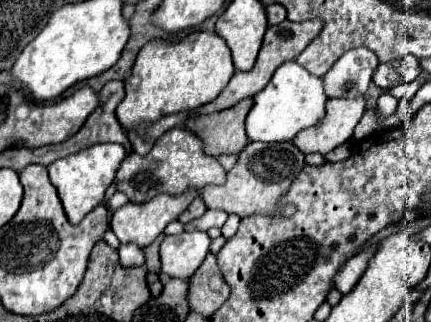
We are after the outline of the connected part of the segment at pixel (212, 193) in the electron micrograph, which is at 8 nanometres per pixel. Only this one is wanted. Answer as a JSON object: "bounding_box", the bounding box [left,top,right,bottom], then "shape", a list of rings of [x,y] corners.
{"bounding_box":[201,142,305,218],"shape":[[[251,142],[241,150],[237,164],[227,172],[227,182],[223,186],[205,186],[201,190],[201,198],[211,210],[225,210],[229,214],[237,214],[241,218],[251,214],[269,214],[279,210],[281,196],[291,188],[295,174],[303,170],[305,154],[297,150],[293,142],[281,144],[263,144]]]}

